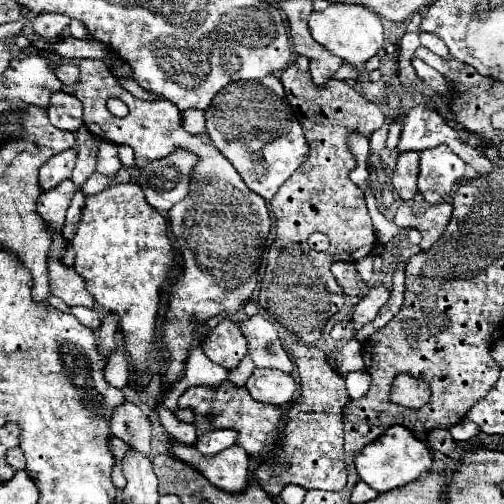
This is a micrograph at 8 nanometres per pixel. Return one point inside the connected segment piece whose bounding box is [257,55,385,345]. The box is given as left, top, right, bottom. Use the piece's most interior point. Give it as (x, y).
(298, 289)

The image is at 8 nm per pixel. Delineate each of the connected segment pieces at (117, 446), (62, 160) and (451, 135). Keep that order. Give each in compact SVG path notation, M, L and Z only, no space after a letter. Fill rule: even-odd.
M111 437L109 439L109 447L111 447L111 453L115 459L123 460L125 453L128 451L128 444L117 437Z
M67 149L53 155L41 169L39 169L39 187L41 191L55 189L59 183L71 179L71 171L77 163L77 151Z
M423 101L419 105L415 105L407 115L405 115L405 121L403 121L403 131L401 131L401 137L399 137L399 143L397 143L397 151L403 153L403 151L423 151L423 149L429 149L429 147L437 147L437 145L447 145L451 147L451 151L455 151L467 165L471 165L479 175L487 175L493 171L491 163L487 163L487 159L477 153L477 149L473 147L467 147L467 143L461 141L459 133L449 127L449 123L435 111L435 105L433 101ZM407 121L407 125L405 125Z

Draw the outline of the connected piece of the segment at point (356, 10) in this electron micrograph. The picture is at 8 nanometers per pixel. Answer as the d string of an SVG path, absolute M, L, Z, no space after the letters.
M331 3L325 11L313 11L309 15L309 31L327 51L339 55L353 67L363 67L365 61L383 49L383 25L371 9L361 5Z

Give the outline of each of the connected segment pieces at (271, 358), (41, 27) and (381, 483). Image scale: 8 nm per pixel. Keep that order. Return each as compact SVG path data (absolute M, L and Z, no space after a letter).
M255 315L237 321L237 325L241 329L241 335L247 339L249 355L255 367L271 367L285 373L293 371L293 363L283 351L277 329L271 321L267 321L263 315Z
M39 13L35 15L33 19L33 31L47 39L47 41L53 41L59 37L59 33L69 25L69 17L67 15L53 15L53 13Z
M389 427L379 439L375 439L373 443L365 445L357 455L355 455L355 469L361 477L361 481L365 481L369 487L373 487L379 493L391 491L395 487L407 485L415 479L419 479L421 475L431 471L431 451L427 449L427 445L423 441L419 441L411 431L407 431L405 427Z

